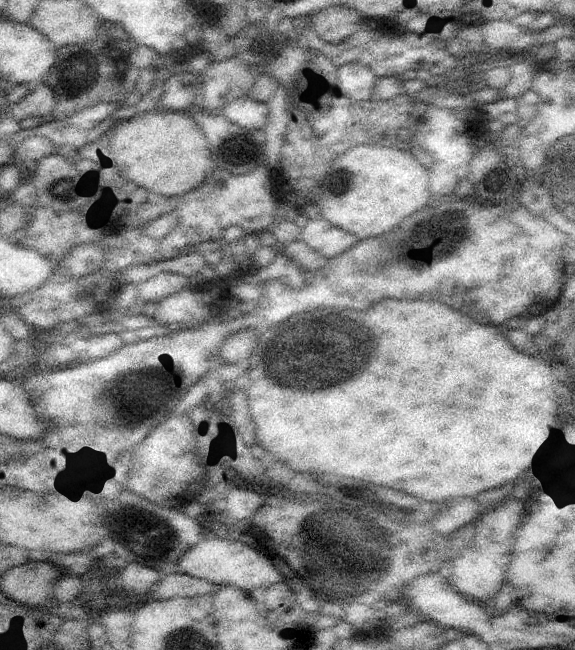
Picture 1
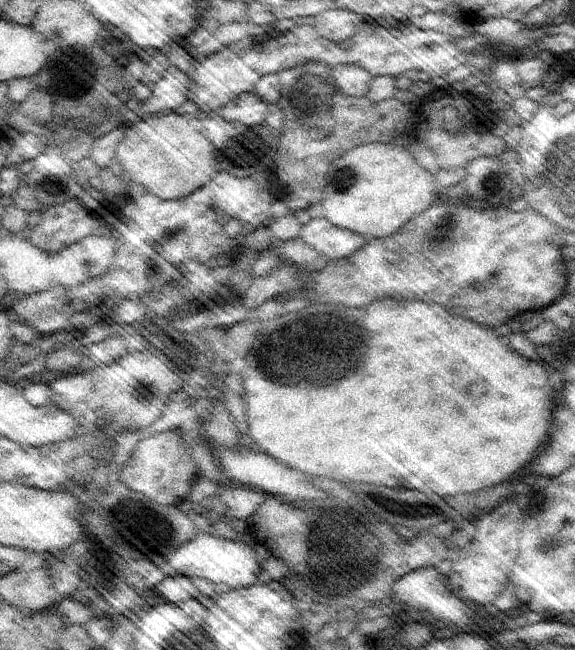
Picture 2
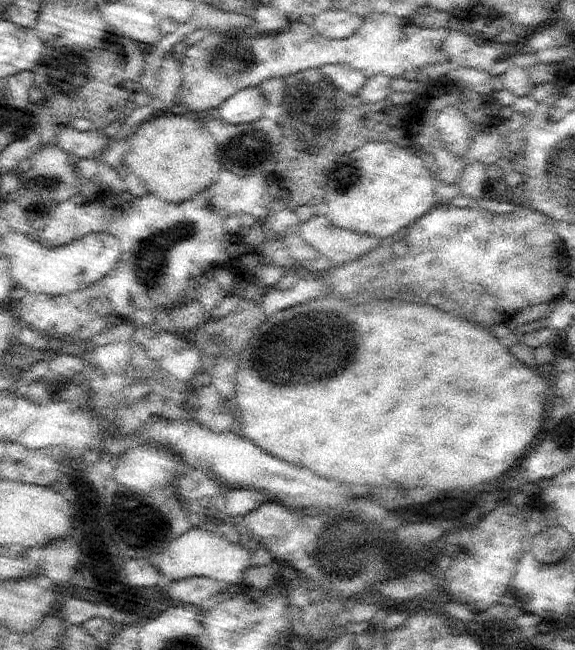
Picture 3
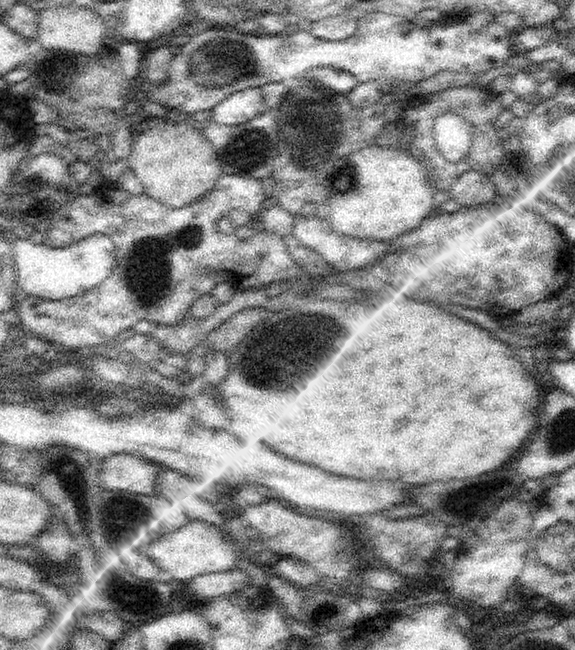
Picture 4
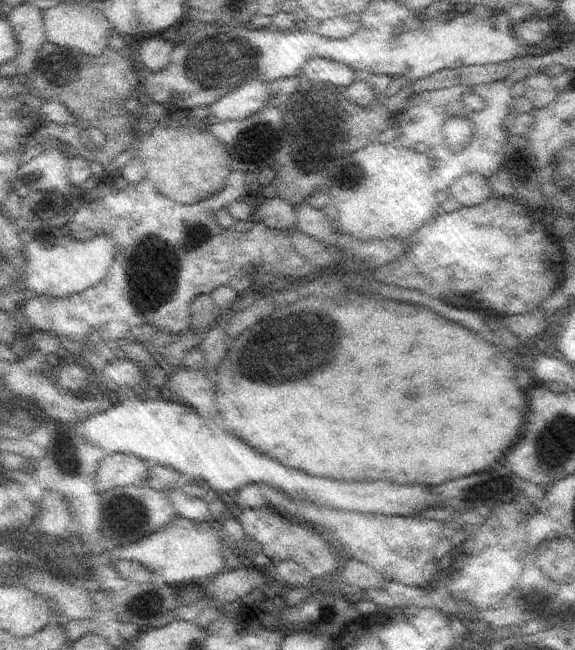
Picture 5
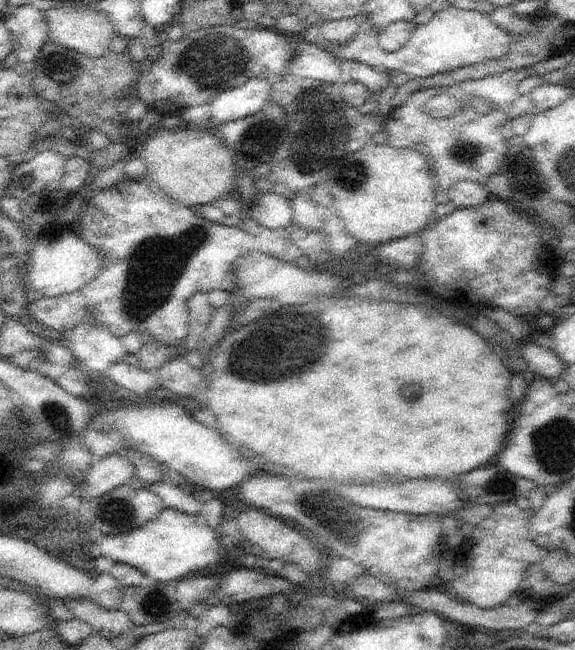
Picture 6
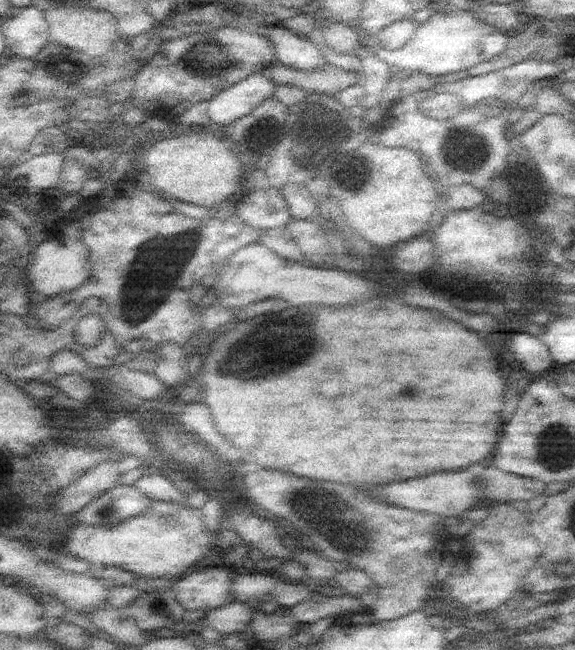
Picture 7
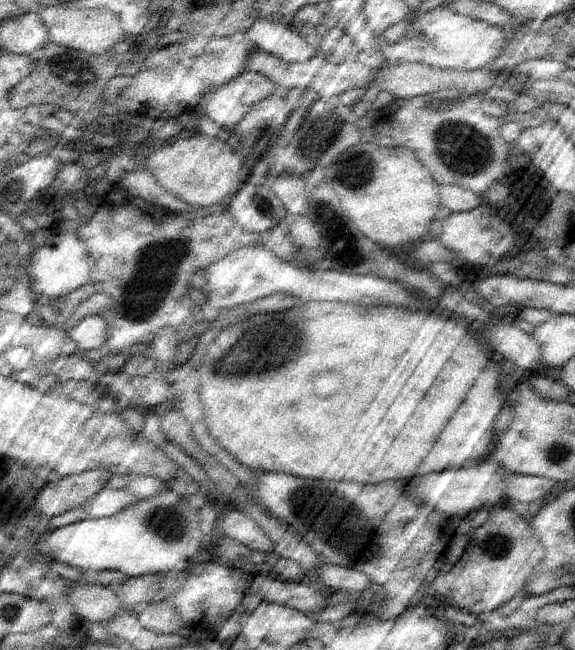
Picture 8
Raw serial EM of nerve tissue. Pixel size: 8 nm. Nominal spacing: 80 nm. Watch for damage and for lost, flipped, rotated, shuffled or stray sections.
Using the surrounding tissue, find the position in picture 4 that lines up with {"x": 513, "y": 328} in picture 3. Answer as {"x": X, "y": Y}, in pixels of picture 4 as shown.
{"x": 517, "y": 324}

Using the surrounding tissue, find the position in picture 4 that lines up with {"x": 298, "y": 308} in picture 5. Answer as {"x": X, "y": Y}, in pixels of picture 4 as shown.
{"x": 294, "y": 312}

